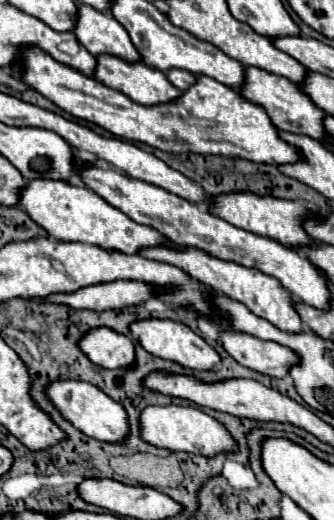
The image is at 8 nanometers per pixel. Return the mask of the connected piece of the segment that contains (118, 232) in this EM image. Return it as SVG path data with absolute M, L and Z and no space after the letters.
M44 177L32 179L32 181L26 181L26 185L20 189L18 205L28 213L28 217L34 223L38 223L42 229L46 229L46 233L50 237L54 237L58 241L82 241L88 245L98 245L102 249L120 251L120 253L136 253L140 247L150 247L150 245L158 245L158 243L172 245L156 229L132 221L128 215L124 215L120 209L106 203L100 195L96 195L92 189L88 189L84 185L72 185L68 181L56 181L56 179L44 179Z

